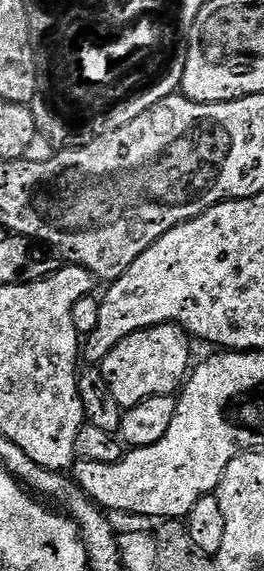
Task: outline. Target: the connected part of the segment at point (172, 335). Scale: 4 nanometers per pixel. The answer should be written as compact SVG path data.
M179 324L152 326L124 338L100 365L104 382L108 382L108 390L112 390L112 398L116 398L118 405L125 410L144 402L144 398L174 396L186 383L192 368L190 344L191 337Z

